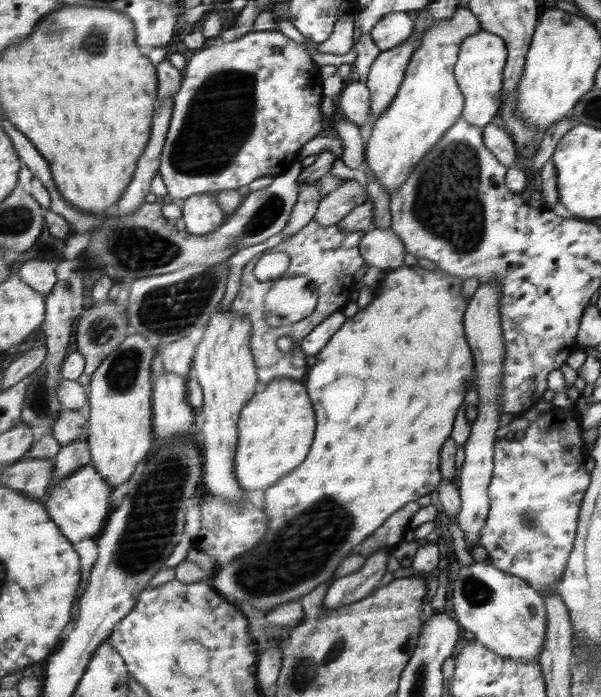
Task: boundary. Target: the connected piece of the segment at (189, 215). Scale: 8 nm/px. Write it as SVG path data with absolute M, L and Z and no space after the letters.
M197 194L184 200L182 205L182 220L185 230L195 235L212 233L220 228L226 220L223 209L213 195Z

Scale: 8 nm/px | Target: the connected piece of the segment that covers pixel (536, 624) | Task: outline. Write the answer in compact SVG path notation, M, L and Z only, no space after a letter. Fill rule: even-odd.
M473 562L462 566L452 588L454 614L460 626L473 632L474 640L514 661L538 661L547 640L547 610L542 596L528 583L492 564Z

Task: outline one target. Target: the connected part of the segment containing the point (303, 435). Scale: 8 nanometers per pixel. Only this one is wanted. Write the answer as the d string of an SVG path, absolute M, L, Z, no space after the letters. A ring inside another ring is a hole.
M293 379L272 381L244 406L244 414L240 413L239 448L234 459L234 472L244 491L270 489L308 455L316 420L306 390Z

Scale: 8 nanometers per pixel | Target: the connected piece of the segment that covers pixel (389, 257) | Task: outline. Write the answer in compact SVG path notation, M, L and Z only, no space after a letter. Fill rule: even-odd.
M373 226L365 232L360 241L360 250L370 267L393 271L404 264L406 244L391 228Z

